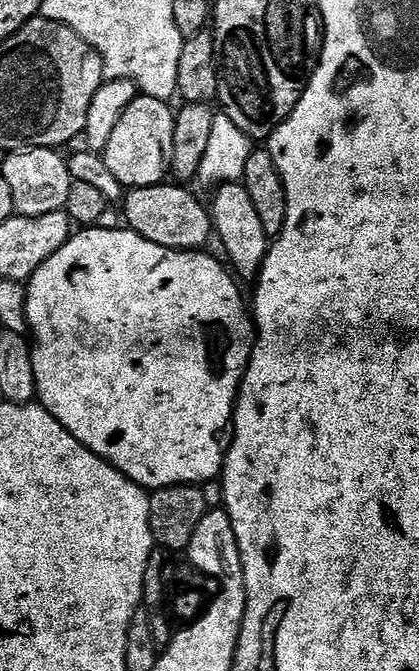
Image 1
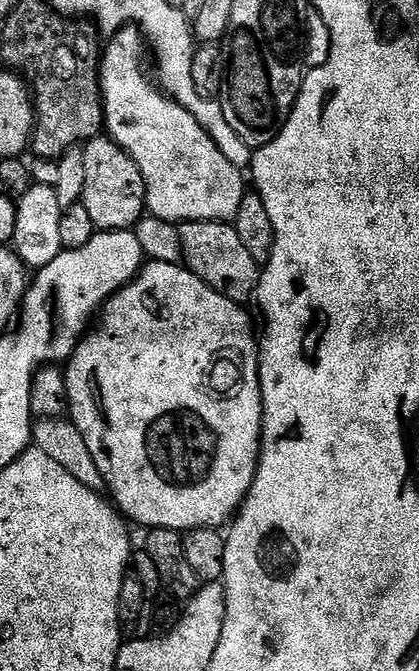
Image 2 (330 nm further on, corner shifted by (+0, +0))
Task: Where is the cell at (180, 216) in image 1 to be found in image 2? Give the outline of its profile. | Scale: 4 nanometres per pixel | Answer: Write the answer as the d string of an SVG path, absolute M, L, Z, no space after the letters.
M189 220L179 225L182 234L183 265L191 270L202 282L218 290L236 304L247 305L256 295L260 281L261 265L246 250L242 238L238 238L231 223L218 220Z

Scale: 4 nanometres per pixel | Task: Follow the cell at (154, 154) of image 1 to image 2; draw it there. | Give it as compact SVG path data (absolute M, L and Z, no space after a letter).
M101 134L83 145L84 161L86 162L86 190L84 191L83 204L90 218L94 218L94 226L106 232L122 232L135 229L136 224L145 215L148 199L142 170L134 162L134 158L122 146L112 141L111 136Z

